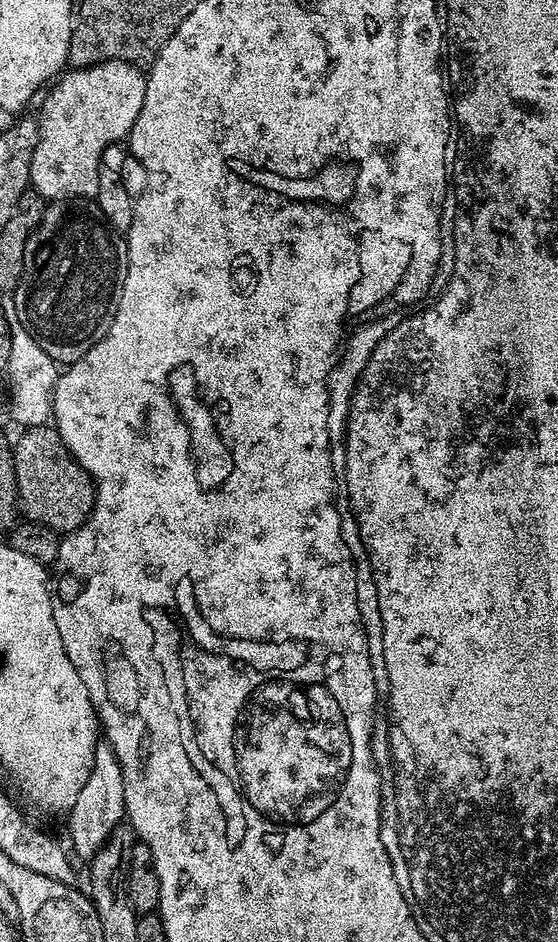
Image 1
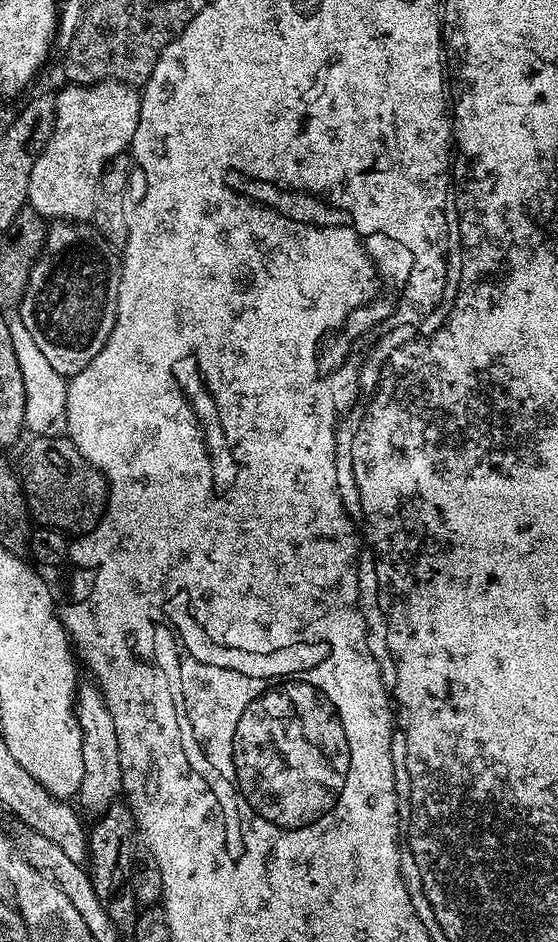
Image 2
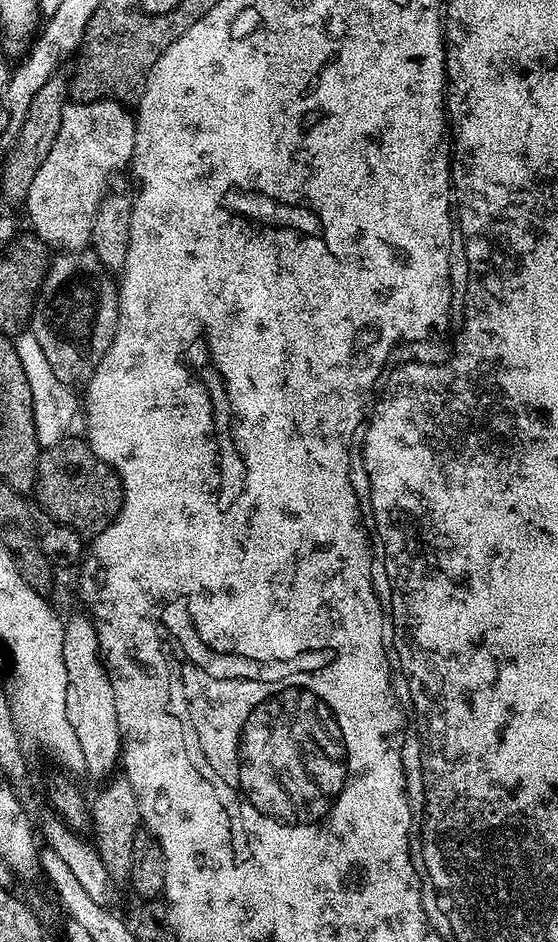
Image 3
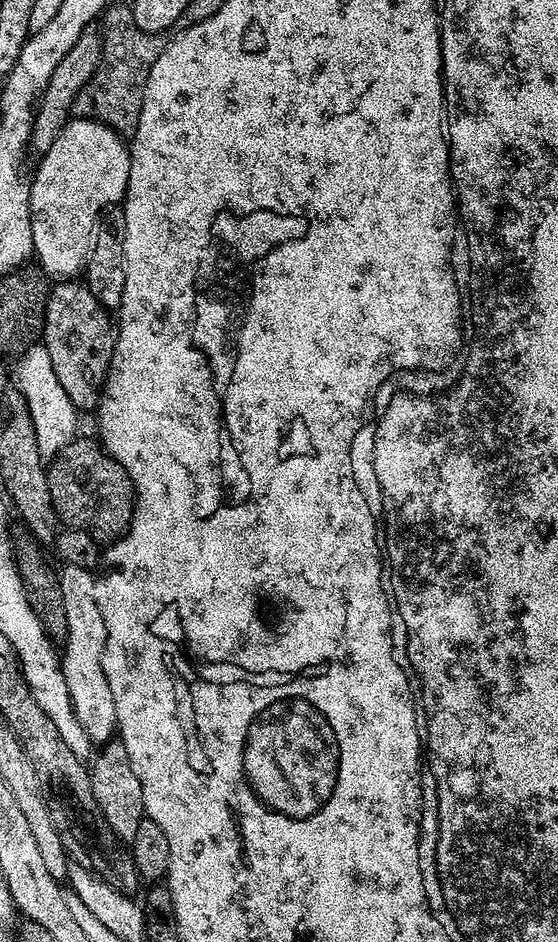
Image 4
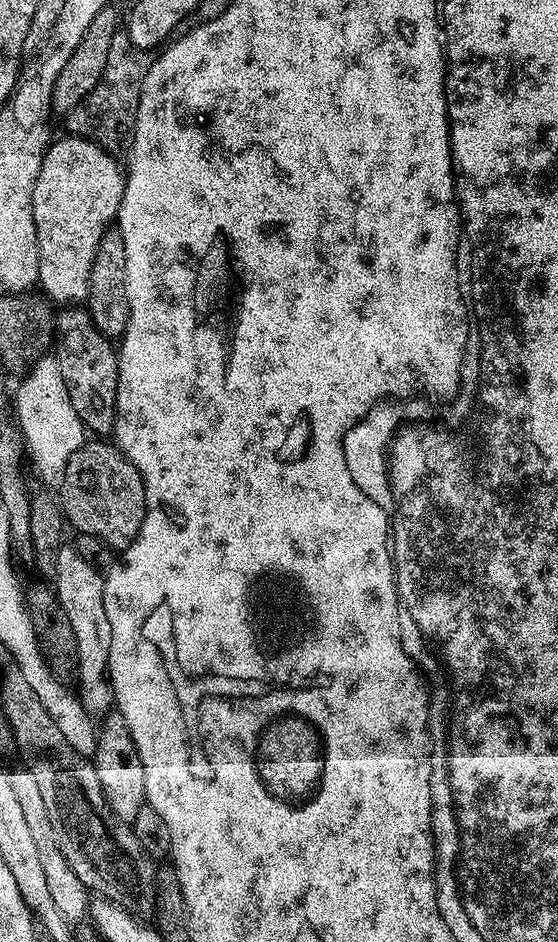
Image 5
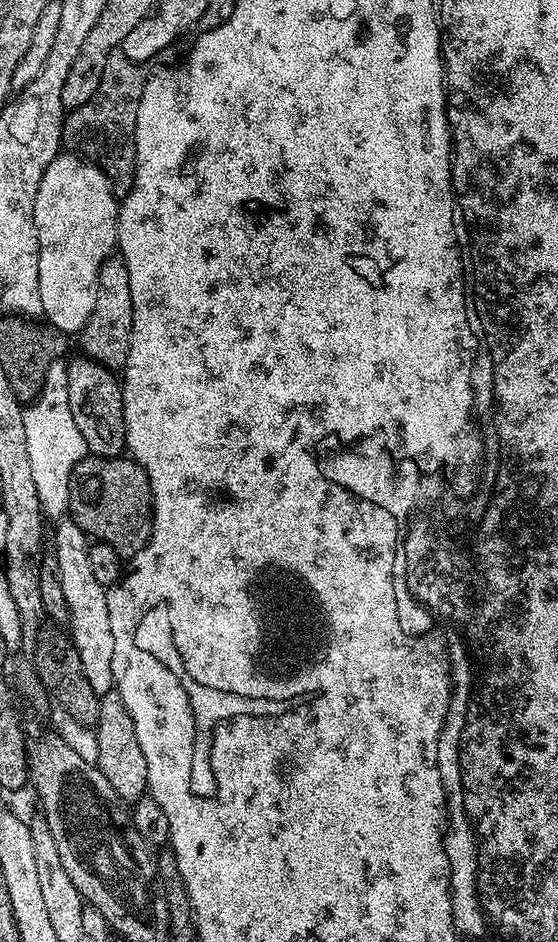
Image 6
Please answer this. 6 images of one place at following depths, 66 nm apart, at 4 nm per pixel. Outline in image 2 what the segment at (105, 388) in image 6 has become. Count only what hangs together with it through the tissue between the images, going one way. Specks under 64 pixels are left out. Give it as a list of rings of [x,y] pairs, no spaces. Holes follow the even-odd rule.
[[[56,222],[47,229],[44,238],[44,249],[40,258],[30,270],[24,296],[20,299],[18,314],[34,338],[34,346],[42,350],[50,366],[58,370],[65,378],[77,376],[106,346],[110,330],[114,330],[116,311],[118,310],[118,286],[120,285],[121,257],[117,249],[99,235],[88,222]]]

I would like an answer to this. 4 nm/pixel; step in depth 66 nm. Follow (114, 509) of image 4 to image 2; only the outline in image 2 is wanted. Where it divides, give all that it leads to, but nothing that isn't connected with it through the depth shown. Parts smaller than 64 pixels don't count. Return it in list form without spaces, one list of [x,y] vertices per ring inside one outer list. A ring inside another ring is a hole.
[[[40,434],[32,438],[24,452],[24,461],[18,464],[24,500],[37,525],[59,528],[65,534],[83,534],[104,517],[108,507],[108,479],[78,454],[67,435],[56,435]]]

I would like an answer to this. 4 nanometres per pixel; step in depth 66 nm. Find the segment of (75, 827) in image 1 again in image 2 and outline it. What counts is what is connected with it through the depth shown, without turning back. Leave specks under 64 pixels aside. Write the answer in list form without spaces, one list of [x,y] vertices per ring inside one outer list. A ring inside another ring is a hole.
[[[81,683],[76,690],[76,721],[82,734],[82,786],[78,793],[79,807],[85,813],[93,812],[99,814],[105,812],[112,804],[117,803],[118,797],[122,792],[122,762],[118,758],[118,734],[114,730],[114,718],[110,718],[110,710],[106,706],[104,696],[95,683]]]

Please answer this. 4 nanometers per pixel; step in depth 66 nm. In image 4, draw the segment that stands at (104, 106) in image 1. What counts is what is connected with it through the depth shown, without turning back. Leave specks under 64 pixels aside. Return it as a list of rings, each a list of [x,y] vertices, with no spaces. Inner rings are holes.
[[[69,119],[67,126],[54,138],[54,146],[39,157],[40,165],[36,176],[31,177],[30,206],[32,207],[32,250],[44,275],[63,282],[76,278],[85,271],[88,255],[92,253],[92,239],[96,237],[96,226],[102,219],[102,213],[109,206],[116,206],[124,199],[128,191],[130,178],[129,145],[125,137],[104,124],[101,120]]]

